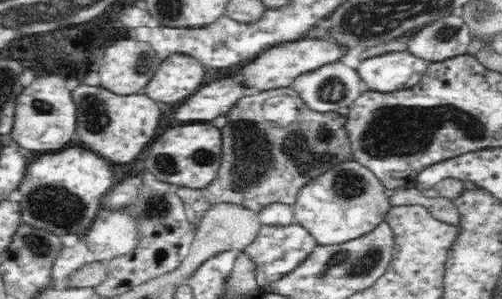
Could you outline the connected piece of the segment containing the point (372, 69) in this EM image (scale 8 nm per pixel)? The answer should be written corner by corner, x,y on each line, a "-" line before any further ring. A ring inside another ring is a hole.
403,51
371,56
357,68
369,90
381,93
412,88
421,81
426,69
427,61

